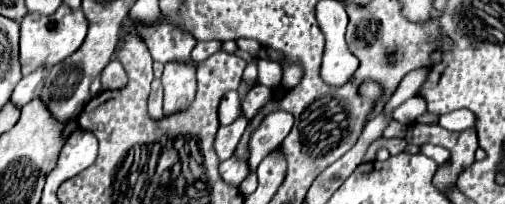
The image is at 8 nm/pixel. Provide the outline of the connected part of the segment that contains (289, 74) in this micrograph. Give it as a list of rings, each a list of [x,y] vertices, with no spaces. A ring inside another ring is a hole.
[[[289,66],[289,68],[283,68],[283,86],[287,86],[287,88],[291,88],[291,86],[295,86],[297,82],[299,82],[299,76],[301,74],[301,70],[297,68],[297,66]]]

